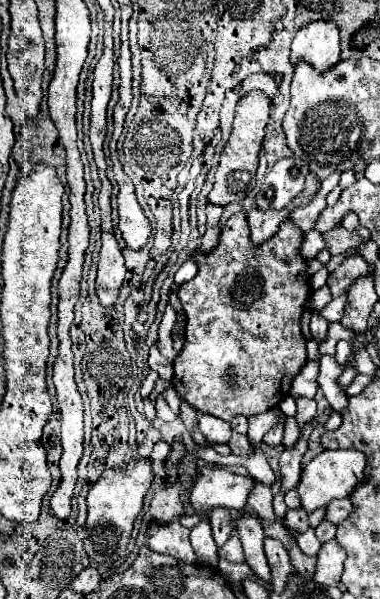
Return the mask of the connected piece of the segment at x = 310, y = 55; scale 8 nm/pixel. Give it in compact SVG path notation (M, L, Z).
M310 22L292 40L290 62L310 64L318 74L324 74L340 62L340 30L334 22Z

